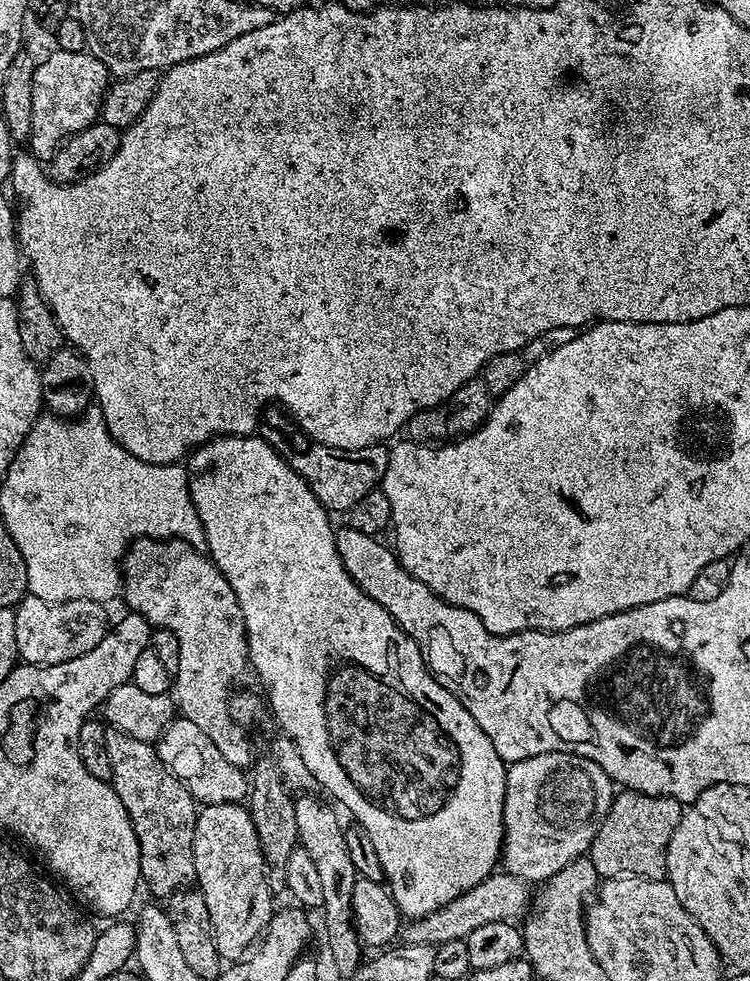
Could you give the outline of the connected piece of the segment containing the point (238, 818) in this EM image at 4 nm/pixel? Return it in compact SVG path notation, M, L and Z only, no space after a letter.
M243 803L205 804L197 811L192 838L192 870L195 887L202 894L210 914L212 937L221 961L239 961L261 939L264 929L272 921L274 911L274 892L268 882L264 855L260 853L258 830L254 830L252 815Z

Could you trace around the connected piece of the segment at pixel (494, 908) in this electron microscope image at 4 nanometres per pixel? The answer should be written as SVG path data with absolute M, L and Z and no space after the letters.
M507 870L493 871L478 886L466 890L458 898L454 898L449 904L443 904L438 910L430 914L413 919L412 924L403 929L402 936L405 941L413 944L445 944L451 940L463 940L478 926L486 926L486 922L520 922L527 917L530 905L534 899L534 892L529 881L520 880Z

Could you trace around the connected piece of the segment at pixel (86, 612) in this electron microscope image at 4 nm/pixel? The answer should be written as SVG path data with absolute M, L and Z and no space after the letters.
M25 595L14 608L17 657L26 664L57 664L70 662L70 658L78 658L94 650L94 646L102 642L106 631L104 608L103 603L94 600L71 600L61 604L48 604L37 596Z

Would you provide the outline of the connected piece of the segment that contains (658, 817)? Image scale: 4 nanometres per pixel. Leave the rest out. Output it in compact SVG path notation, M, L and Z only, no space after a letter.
M627 790L617 791L602 826L598 826L598 834L590 849L590 859L597 877L645 876L647 880L665 879L670 838L684 809L685 805L674 798L647 796Z

